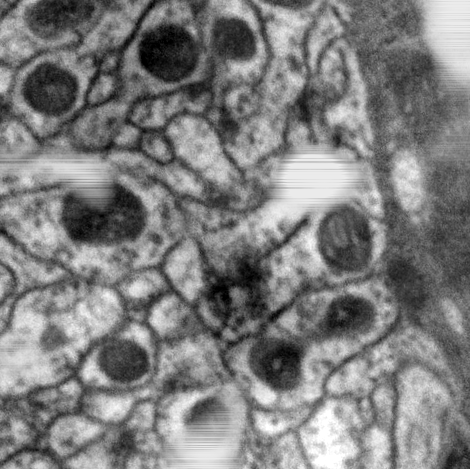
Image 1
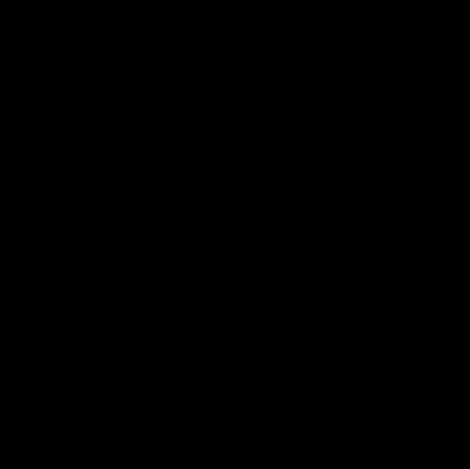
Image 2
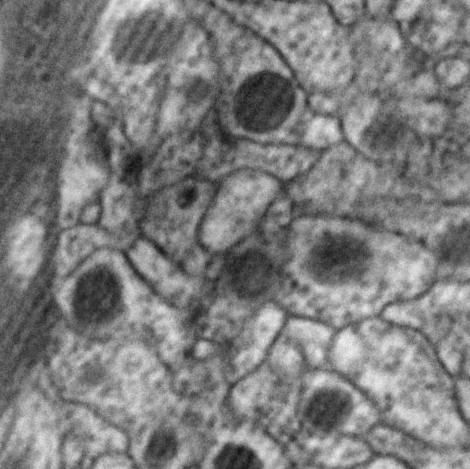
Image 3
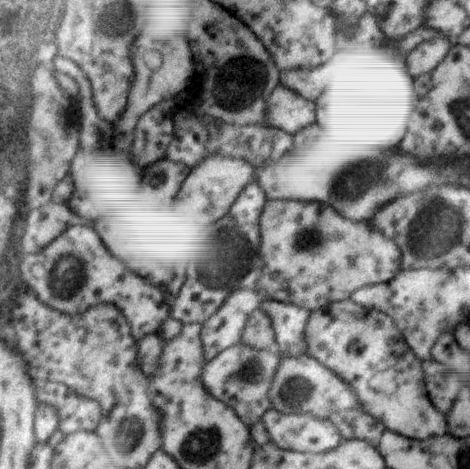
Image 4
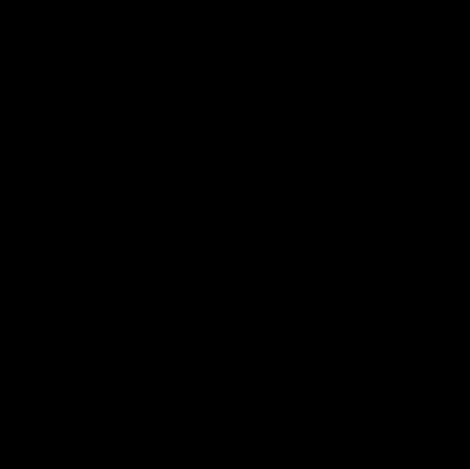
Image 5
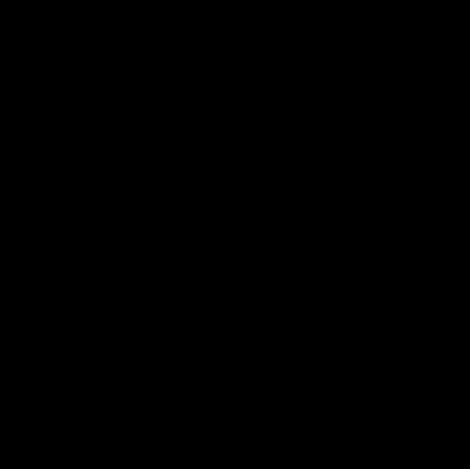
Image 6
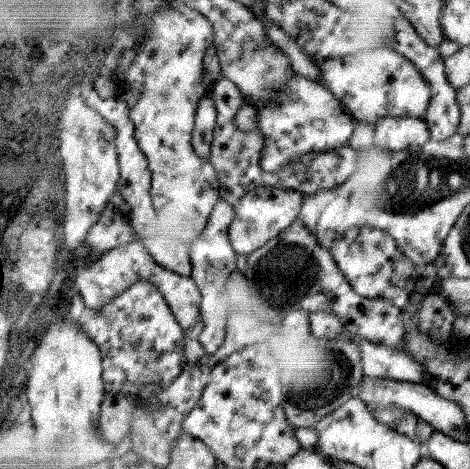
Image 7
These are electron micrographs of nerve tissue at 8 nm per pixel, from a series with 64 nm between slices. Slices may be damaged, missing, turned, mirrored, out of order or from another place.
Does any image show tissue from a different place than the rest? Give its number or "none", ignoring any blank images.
none

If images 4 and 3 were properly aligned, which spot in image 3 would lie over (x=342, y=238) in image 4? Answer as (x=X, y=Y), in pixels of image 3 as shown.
(x=370, y=254)

